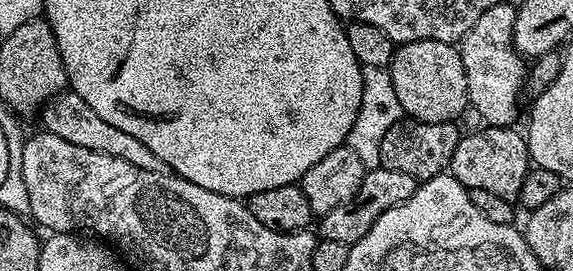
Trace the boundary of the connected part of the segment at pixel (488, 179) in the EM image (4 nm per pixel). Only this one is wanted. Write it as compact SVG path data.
M482 127L476 133L464 132L457 143L457 151L453 151L450 174L457 178L467 190L489 191L493 195L501 195L501 199L518 202L521 183L525 183L527 170L532 168L532 159L527 150L527 138L515 127Z

